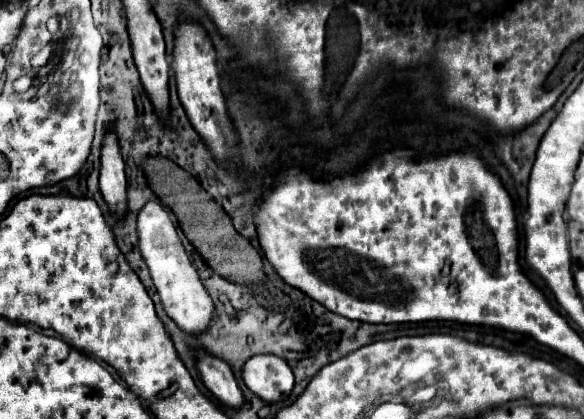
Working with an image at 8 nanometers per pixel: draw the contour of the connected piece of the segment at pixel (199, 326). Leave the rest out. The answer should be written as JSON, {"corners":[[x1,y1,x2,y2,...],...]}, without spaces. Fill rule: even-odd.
{"corners":[[148,202,140,210,138,246,140,246,142,258,146,260,150,268,150,276,160,294,166,314,180,326,180,330,184,330,190,336,202,336,204,332,208,332,208,324,212,322,212,316,214,316,214,302,208,290,204,288,204,284,200,282,196,268,190,264,190,258,178,238,178,232,160,202]]}

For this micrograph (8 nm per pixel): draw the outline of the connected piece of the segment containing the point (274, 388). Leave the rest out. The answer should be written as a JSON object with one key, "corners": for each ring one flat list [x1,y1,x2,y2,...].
{"corners":[[270,354,252,356,242,370,244,384,264,402,282,402,294,388,294,374,290,366]]}

